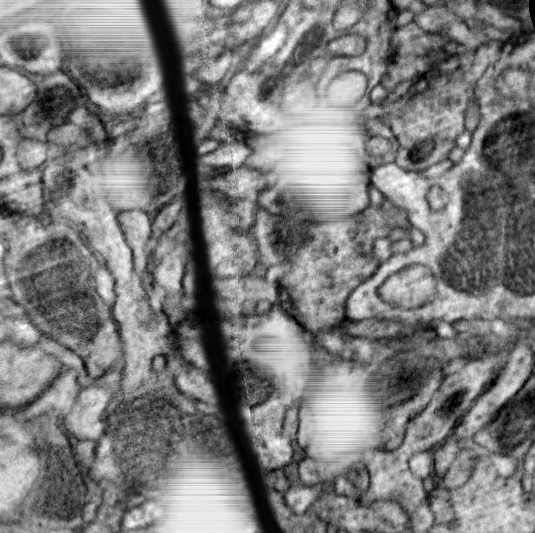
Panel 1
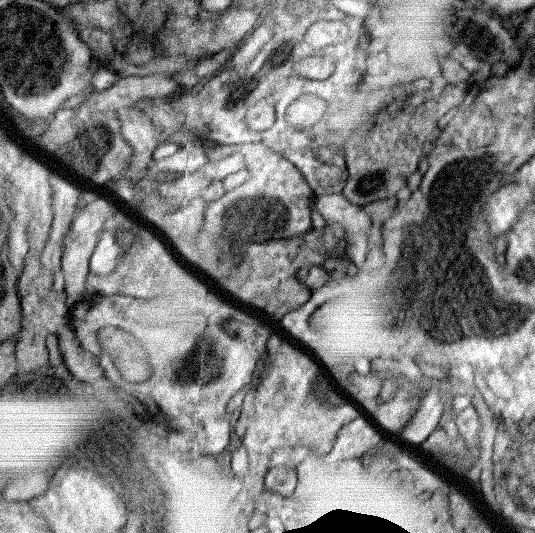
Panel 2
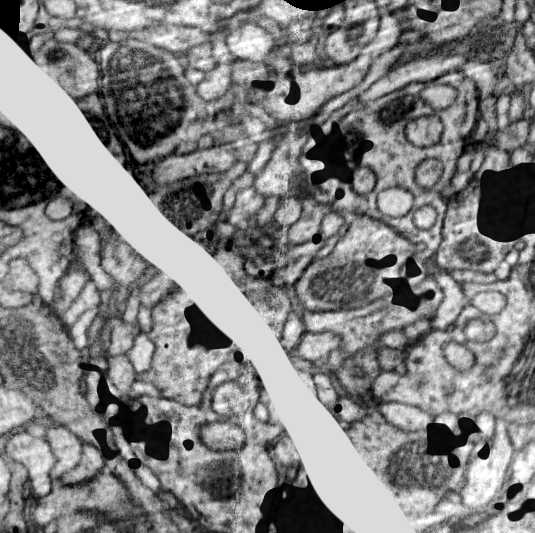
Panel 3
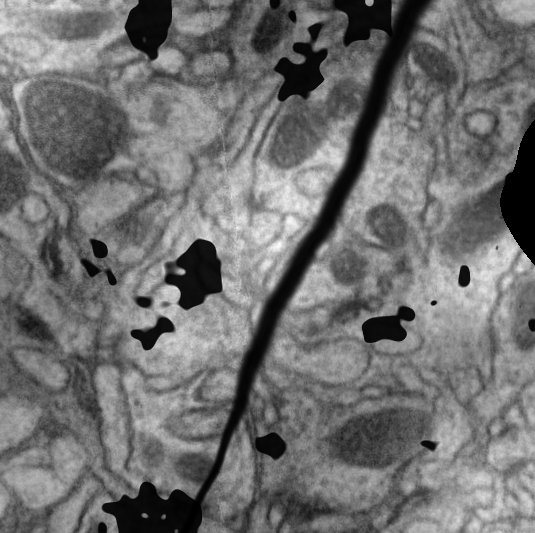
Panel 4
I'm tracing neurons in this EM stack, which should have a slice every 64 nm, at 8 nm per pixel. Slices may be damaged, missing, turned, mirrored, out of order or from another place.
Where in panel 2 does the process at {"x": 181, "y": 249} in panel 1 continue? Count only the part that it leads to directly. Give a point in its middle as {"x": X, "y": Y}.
{"x": 76, "y": 256}

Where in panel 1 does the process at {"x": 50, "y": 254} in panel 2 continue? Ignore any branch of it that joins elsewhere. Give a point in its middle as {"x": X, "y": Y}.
{"x": 136, "y": 226}

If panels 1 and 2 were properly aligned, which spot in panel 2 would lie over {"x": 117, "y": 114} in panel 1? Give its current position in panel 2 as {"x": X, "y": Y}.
{"x": 28, "y": 117}

